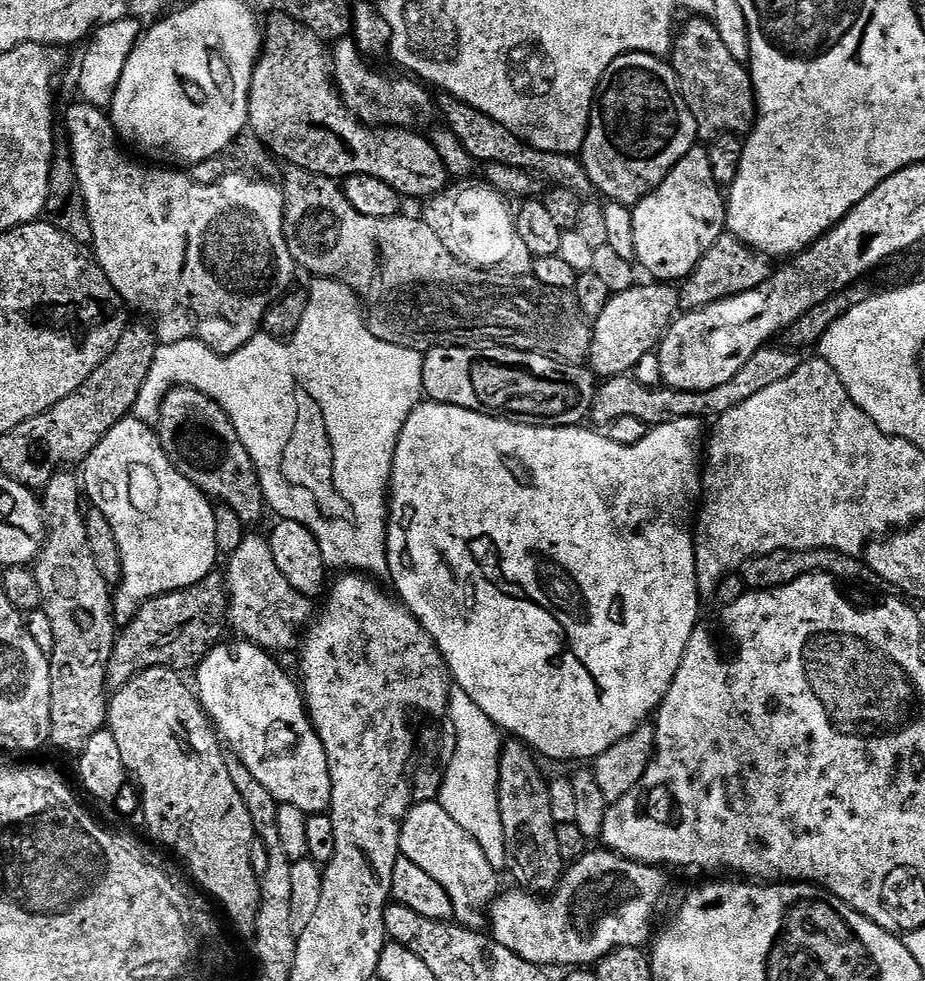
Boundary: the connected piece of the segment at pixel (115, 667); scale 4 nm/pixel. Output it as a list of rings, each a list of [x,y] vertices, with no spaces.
[[[213,574],[194,587],[168,592],[141,603],[134,620],[119,631],[113,643],[107,679],[113,689],[118,690],[146,669],[170,667],[184,672],[205,655],[212,634],[202,624],[216,619],[219,614],[221,617],[224,610],[224,580],[218,576]]]

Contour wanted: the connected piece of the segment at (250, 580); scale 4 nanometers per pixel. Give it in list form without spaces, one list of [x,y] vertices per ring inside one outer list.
[[[245,535],[241,545],[227,557],[226,562],[226,618],[228,616],[233,630],[240,635],[237,637],[272,654],[279,653],[279,648],[290,647],[296,636],[292,628],[309,623],[314,612],[313,601],[286,582],[282,570],[278,570],[274,562],[267,539],[263,535]]]

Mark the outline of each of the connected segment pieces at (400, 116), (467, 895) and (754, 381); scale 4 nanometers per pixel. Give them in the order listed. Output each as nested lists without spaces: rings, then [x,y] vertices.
[[[352,38],[337,39],[334,46],[336,49],[330,52],[330,72],[344,107],[365,126],[379,126],[384,130],[408,128],[416,116],[419,94],[410,85],[375,72]]]
[[[419,801],[409,809],[400,828],[401,855],[414,862],[444,888],[453,902],[453,919],[463,928],[485,927],[487,908],[499,893],[497,869],[464,828],[458,826],[439,801]]]
[[[765,346],[752,355],[752,358],[746,362],[744,369],[734,377],[729,384],[718,386],[709,392],[687,392],[686,390],[674,390],[667,386],[658,388],[647,388],[641,382],[638,382],[632,374],[613,376],[605,379],[599,385],[596,393],[596,401],[592,403],[590,420],[593,425],[605,426],[612,420],[633,416],[640,419],[647,426],[658,424],[669,424],[678,418],[690,418],[698,416],[701,418],[719,418],[724,413],[746,402],[758,390],[766,390],[774,382],[786,378],[802,363],[799,355],[784,352],[771,352],[771,347]]]

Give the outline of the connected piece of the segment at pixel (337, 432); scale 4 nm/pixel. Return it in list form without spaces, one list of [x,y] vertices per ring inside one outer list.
[[[340,286],[329,296],[320,296],[314,303],[308,306],[302,314],[301,322],[287,338],[277,338],[272,334],[257,334],[248,344],[244,344],[238,351],[221,354],[207,348],[195,340],[183,340],[173,344],[161,343],[155,349],[152,358],[152,369],[148,375],[147,387],[167,390],[177,386],[181,388],[193,388],[202,394],[206,394],[230,418],[234,430],[238,430],[238,438],[242,438],[242,446],[250,454],[250,458],[256,467],[256,473],[260,475],[260,485],[264,491],[264,499],[267,507],[277,512],[280,520],[293,520],[301,524],[306,530],[310,530],[312,539],[316,541],[318,550],[322,554],[325,565],[329,569],[351,570],[361,574],[381,574],[388,570],[388,546],[386,543],[386,517],[390,511],[386,503],[386,493],[390,488],[392,475],[392,456],[396,452],[395,431],[388,432],[388,424],[395,425],[402,422],[411,414],[413,407],[421,403],[424,396],[424,356],[409,348],[384,344],[381,340],[369,334],[360,336],[356,329],[356,312],[352,307],[357,307],[358,298],[346,287]]]

